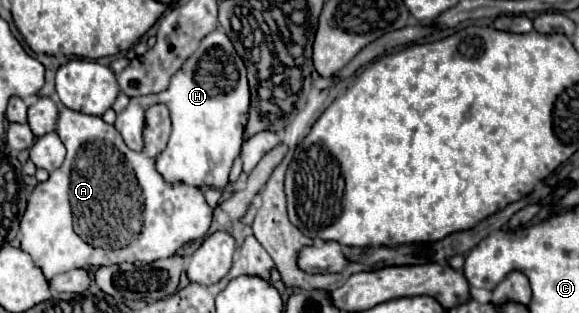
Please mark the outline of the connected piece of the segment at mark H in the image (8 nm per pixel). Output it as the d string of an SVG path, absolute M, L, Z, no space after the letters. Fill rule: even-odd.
M222 30L210 32L200 42L200 48L186 60L182 70L174 74L168 90L132 98L128 108L118 114L114 126L122 134L126 146L134 152L140 152L144 146L144 112L152 104L166 104L172 120L170 142L156 160L156 168L164 180L170 184L184 182L198 188L222 190L228 184L232 162L240 154L250 106L246 68L230 38Z

